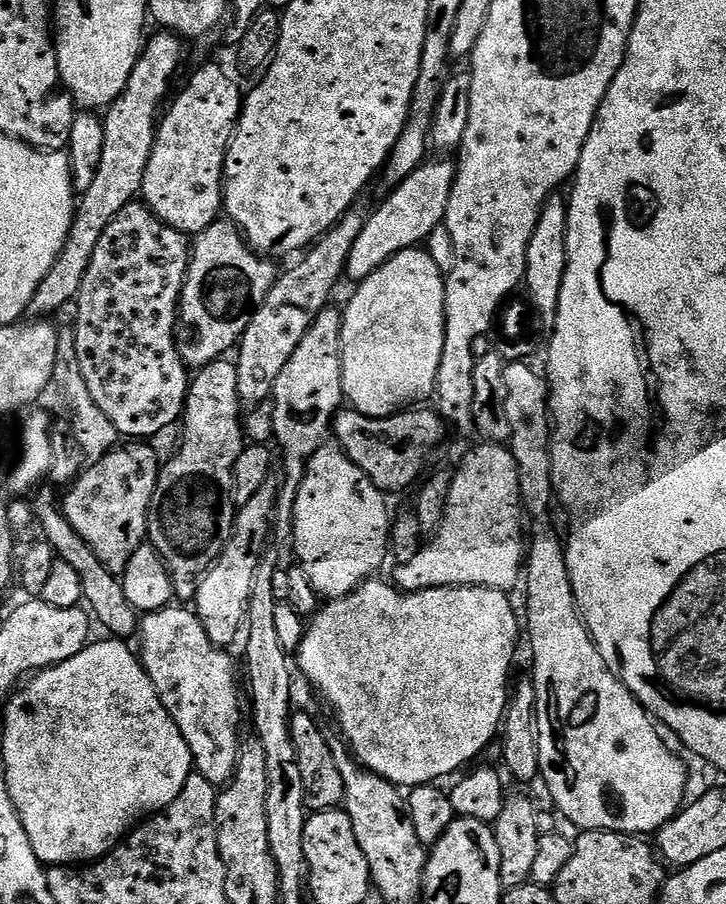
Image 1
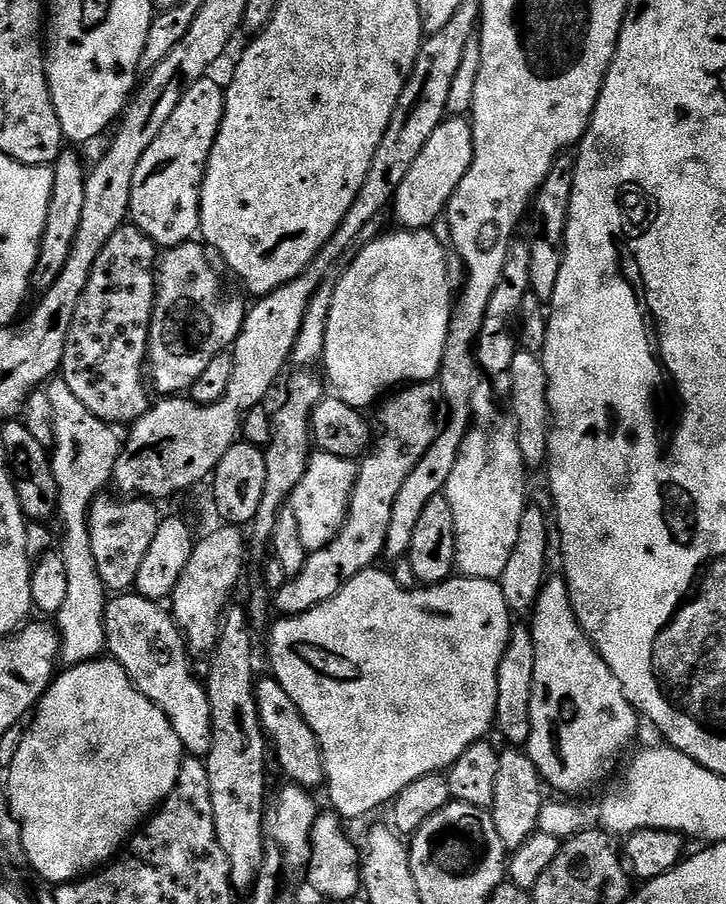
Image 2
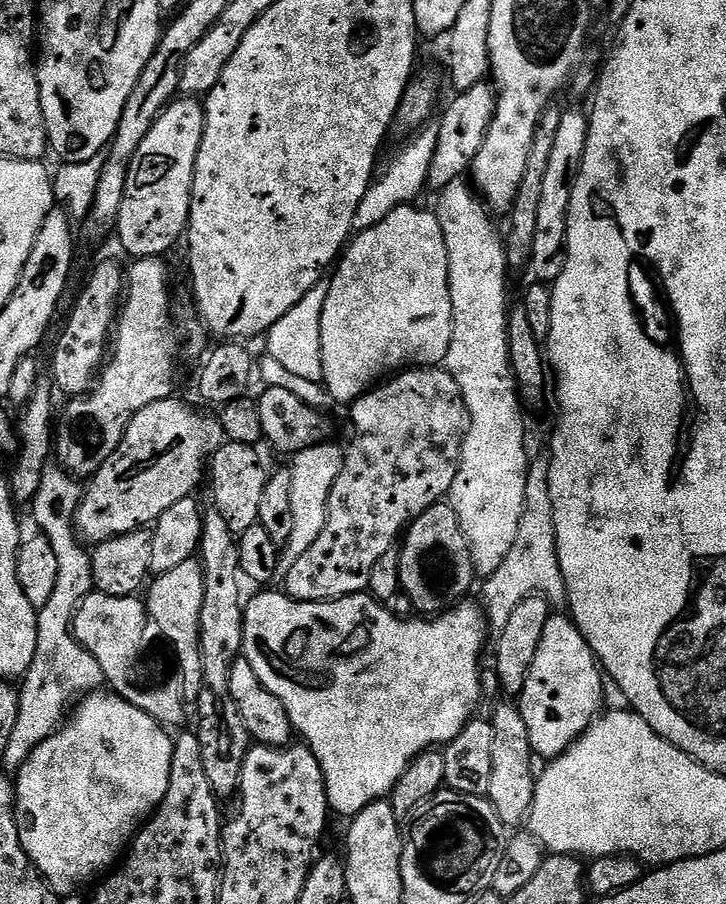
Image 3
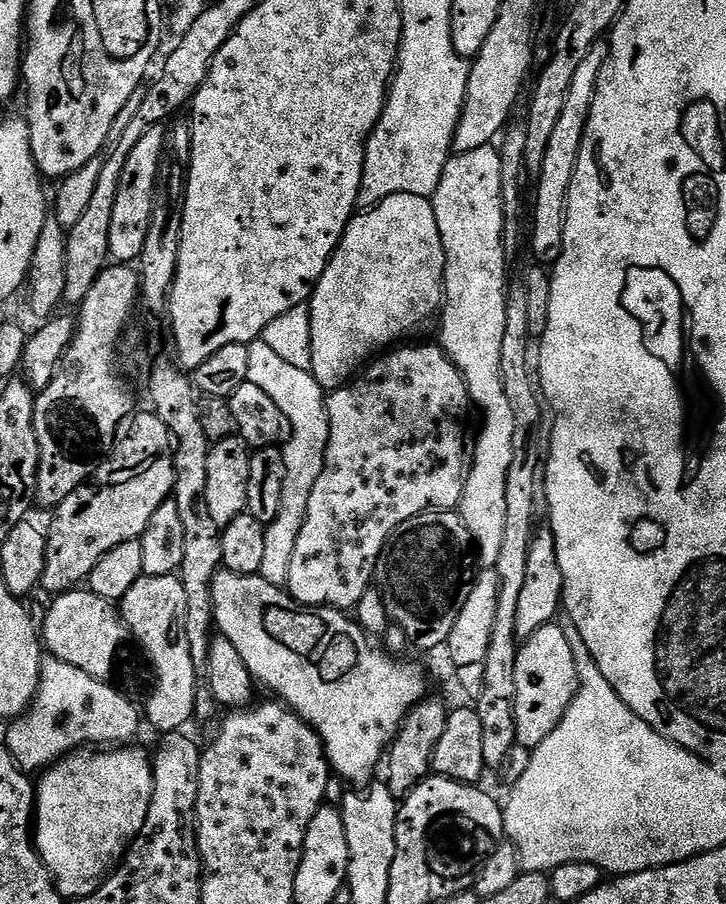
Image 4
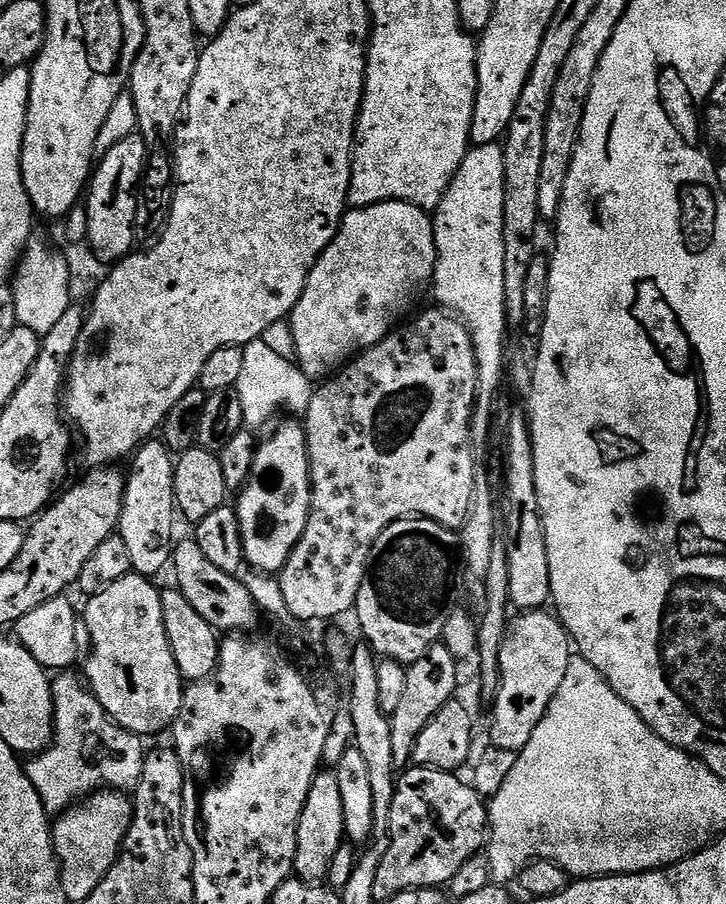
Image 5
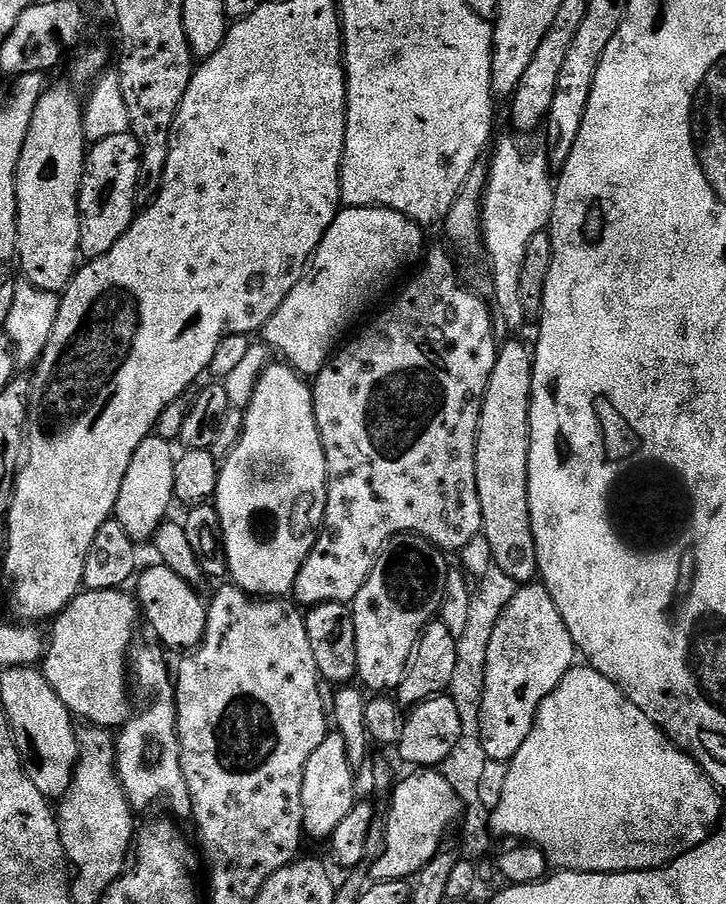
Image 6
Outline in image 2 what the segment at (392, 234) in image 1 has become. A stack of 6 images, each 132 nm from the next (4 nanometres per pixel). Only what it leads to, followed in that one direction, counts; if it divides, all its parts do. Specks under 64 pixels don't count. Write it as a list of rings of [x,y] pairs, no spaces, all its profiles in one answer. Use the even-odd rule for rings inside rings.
[[[448,116],[430,134],[426,146],[422,146],[418,158],[410,165],[406,179],[402,186],[398,186],[398,194],[390,205],[391,215],[396,215],[396,220],[401,229],[427,228],[440,216],[448,211],[448,203],[458,190],[458,182],[466,178],[470,166],[474,162],[474,134],[472,133],[471,119],[462,116]]]

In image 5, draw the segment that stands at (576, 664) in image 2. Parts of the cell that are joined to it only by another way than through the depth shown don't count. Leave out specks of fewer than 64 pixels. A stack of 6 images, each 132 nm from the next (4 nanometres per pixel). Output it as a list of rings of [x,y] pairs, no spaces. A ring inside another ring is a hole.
[[[524,610],[517,616],[520,617],[517,620],[515,617],[509,623],[508,632],[504,635],[504,645],[500,651],[500,688],[494,697],[496,705],[490,709],[490,723],[493,745],[519,753],[520,749],[526,746],[526,742],[530,742],[530,734],[534,734],[538,722],[542,722],[554,694],[558,694],[558,686],[562,686],[562,678],[566,678],[566,666],[570,659],[570,637],[551,611]]]

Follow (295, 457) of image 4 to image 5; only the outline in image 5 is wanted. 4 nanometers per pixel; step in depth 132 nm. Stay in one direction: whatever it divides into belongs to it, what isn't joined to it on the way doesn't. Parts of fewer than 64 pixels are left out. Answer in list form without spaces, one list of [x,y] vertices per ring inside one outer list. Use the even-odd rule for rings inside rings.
[[[263,338],[243,345],[243,350],[242,375],[234,390],[244,407],[244,423],[249,429],[259,429],[259,424],[266,423],[279,408],[285,408],[288,414],[307,413],[314,384],[300,369],[299,363],[282,358],[282,354],[274,354]]]

